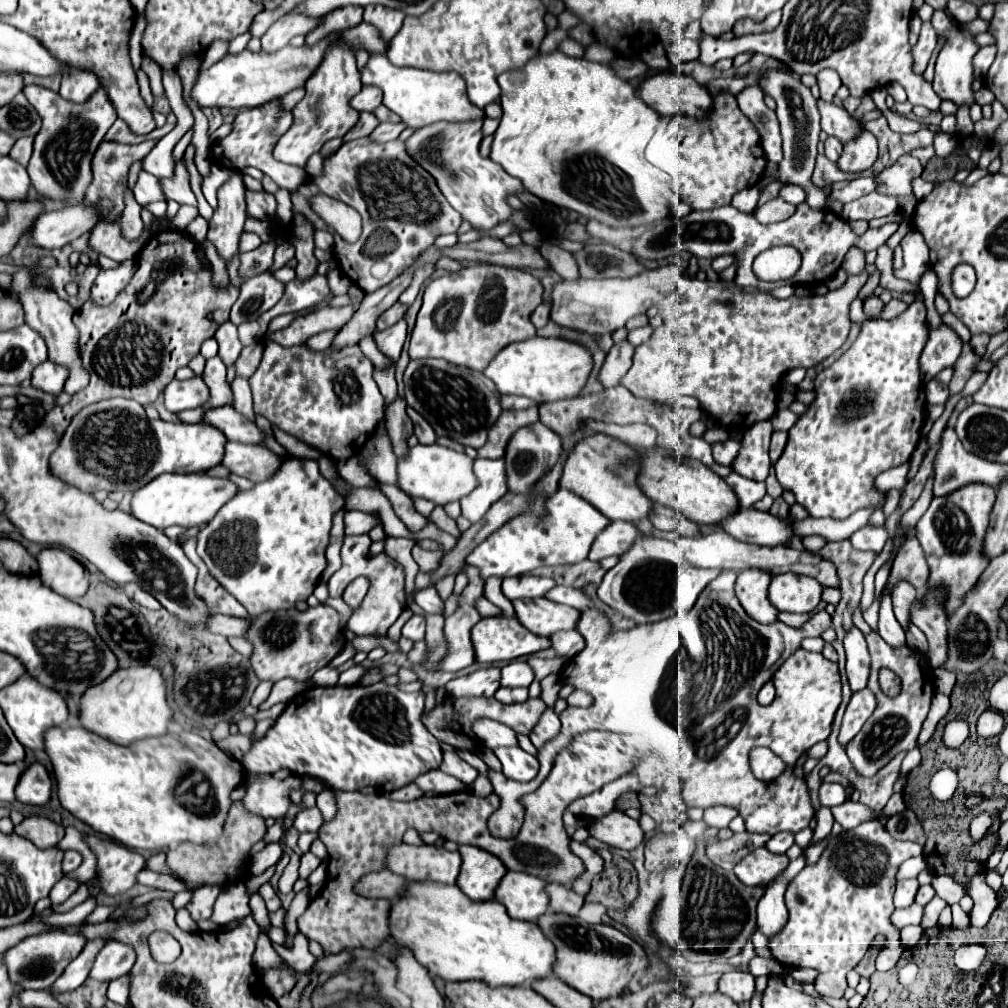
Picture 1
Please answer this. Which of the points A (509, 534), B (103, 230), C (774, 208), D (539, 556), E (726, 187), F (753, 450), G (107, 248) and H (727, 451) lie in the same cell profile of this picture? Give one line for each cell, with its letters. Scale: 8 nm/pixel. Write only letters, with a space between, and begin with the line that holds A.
A D
B G
C
E
F
H

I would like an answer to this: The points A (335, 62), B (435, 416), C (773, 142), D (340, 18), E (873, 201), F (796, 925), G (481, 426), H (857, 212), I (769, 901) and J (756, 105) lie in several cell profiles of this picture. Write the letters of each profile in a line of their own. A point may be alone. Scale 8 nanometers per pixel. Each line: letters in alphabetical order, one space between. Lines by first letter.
A
B G
C J
D
E H
F
I

